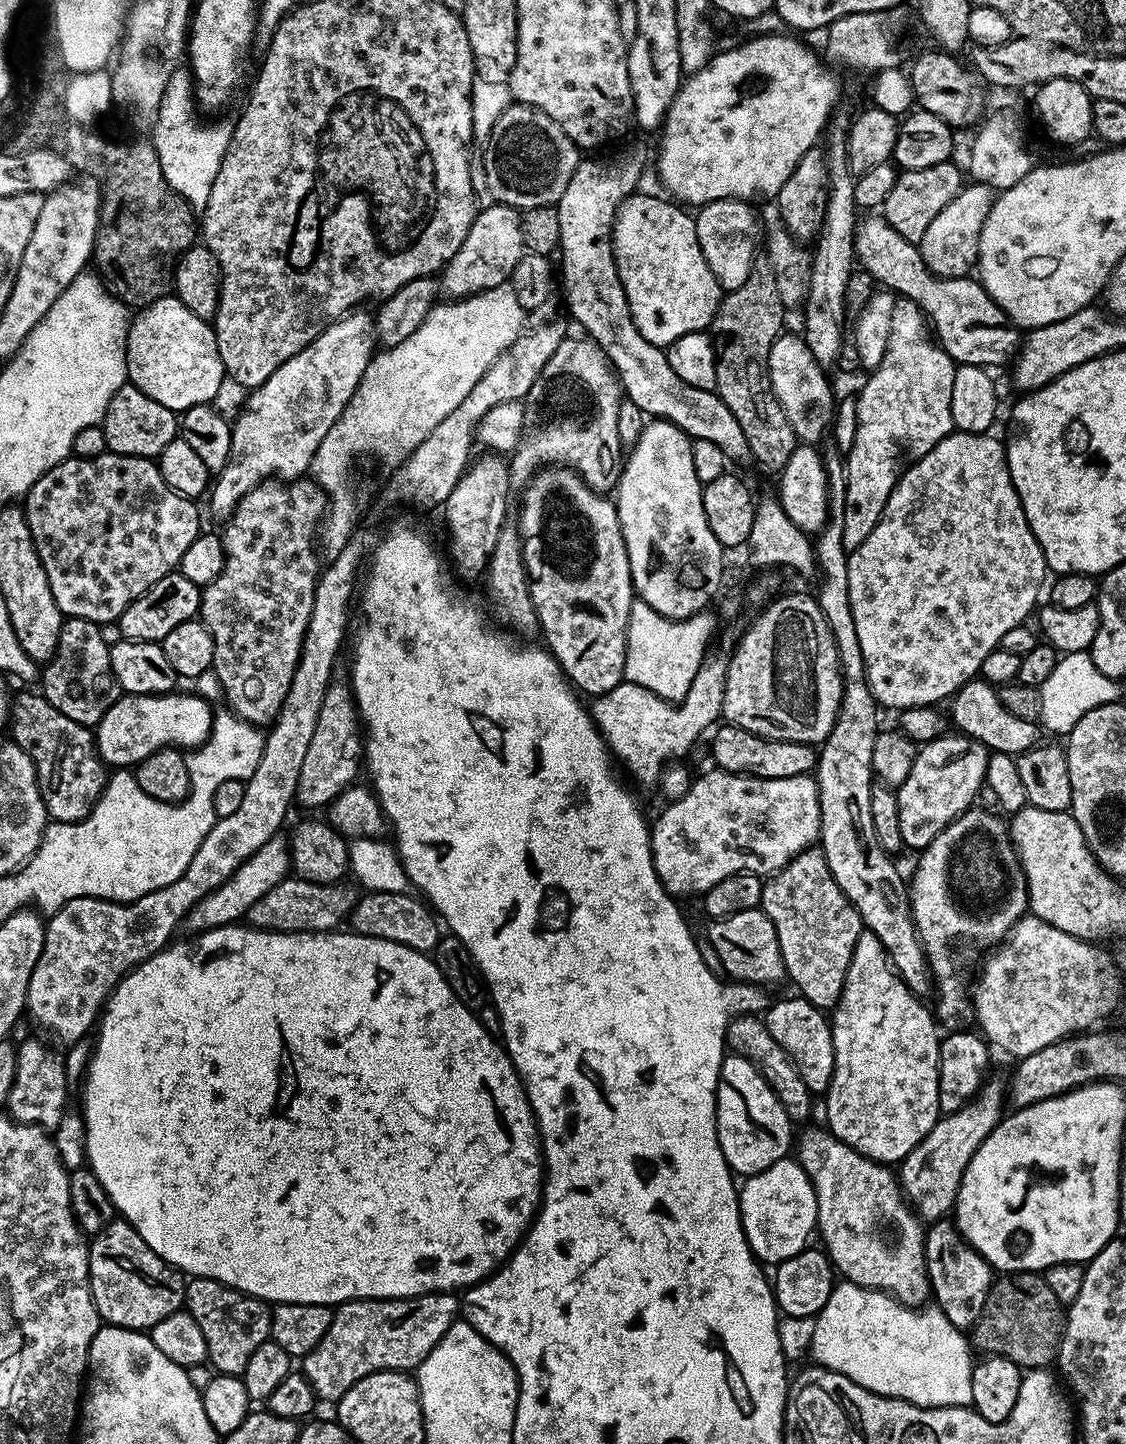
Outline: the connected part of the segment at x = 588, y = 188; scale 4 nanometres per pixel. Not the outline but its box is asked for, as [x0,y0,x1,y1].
[556,152,753,464]

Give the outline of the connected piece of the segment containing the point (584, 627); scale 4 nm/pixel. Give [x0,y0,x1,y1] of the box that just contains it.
[518,466,634,698]

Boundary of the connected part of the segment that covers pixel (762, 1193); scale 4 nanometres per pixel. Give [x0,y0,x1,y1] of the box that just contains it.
[738,1157,817,1265]

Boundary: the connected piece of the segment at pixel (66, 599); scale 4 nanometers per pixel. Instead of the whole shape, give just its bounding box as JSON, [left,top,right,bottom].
[22,450,201,625]

